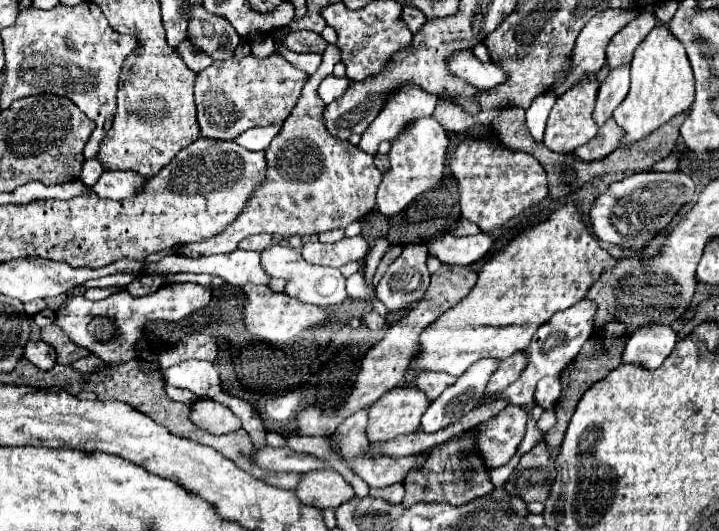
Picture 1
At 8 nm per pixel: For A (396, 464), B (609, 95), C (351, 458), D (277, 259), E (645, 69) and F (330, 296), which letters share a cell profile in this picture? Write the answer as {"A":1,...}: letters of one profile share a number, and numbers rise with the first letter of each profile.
{"A":1,"B":2,"C":1,"D":3,"E":4,"F":3}

